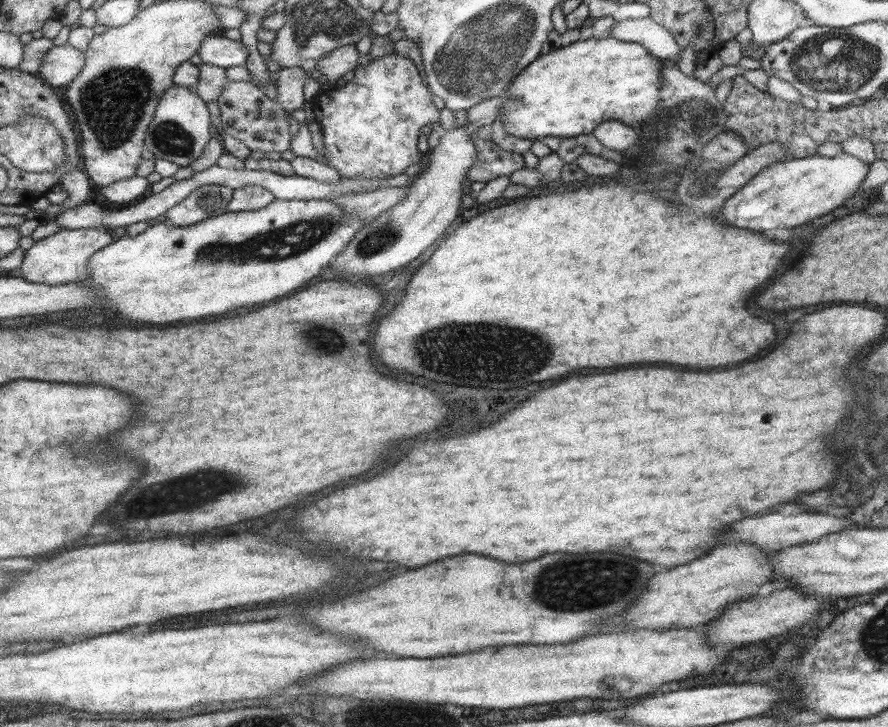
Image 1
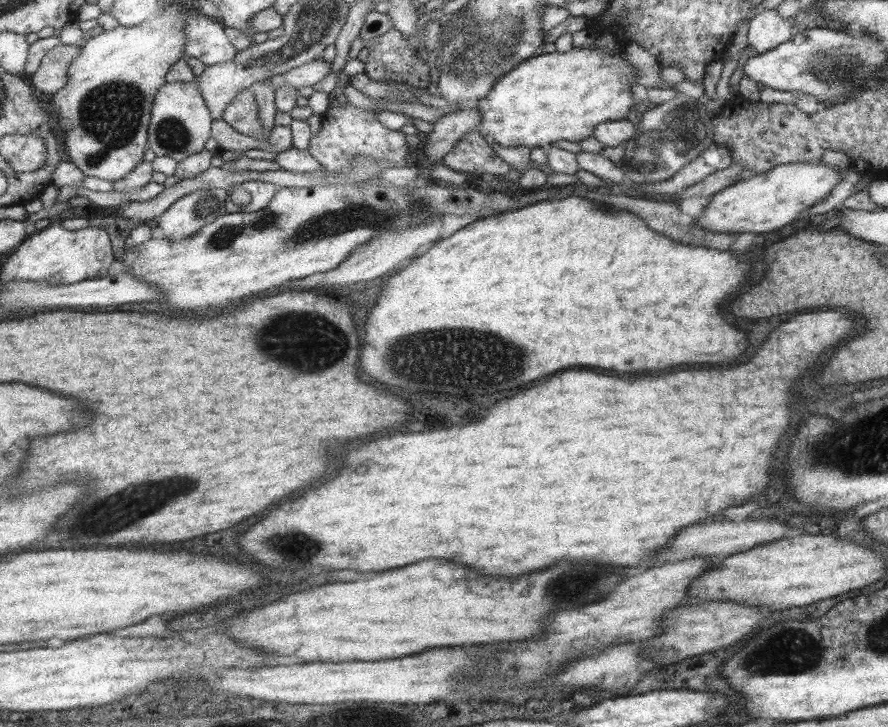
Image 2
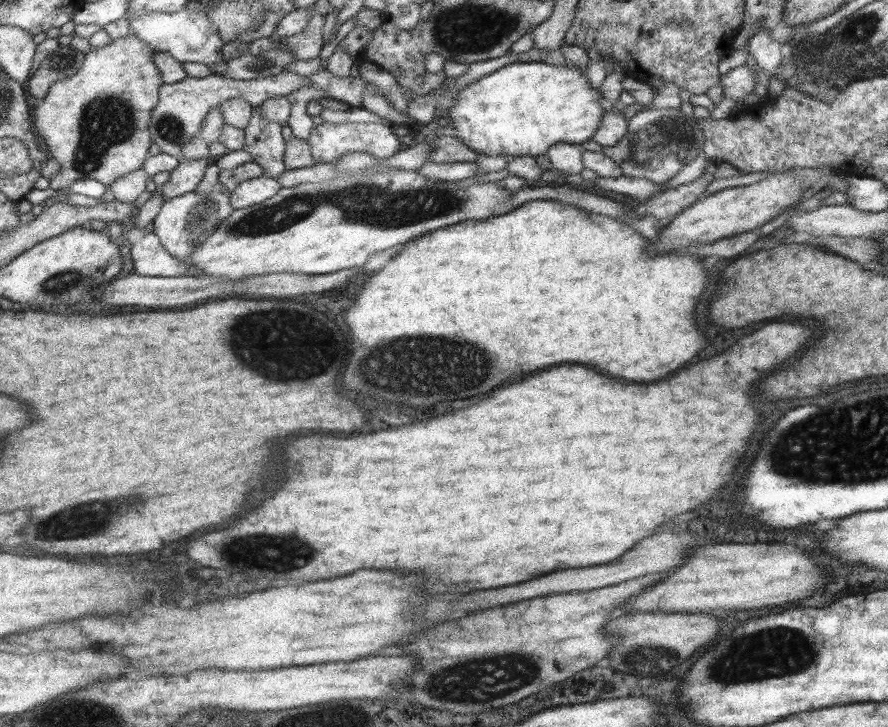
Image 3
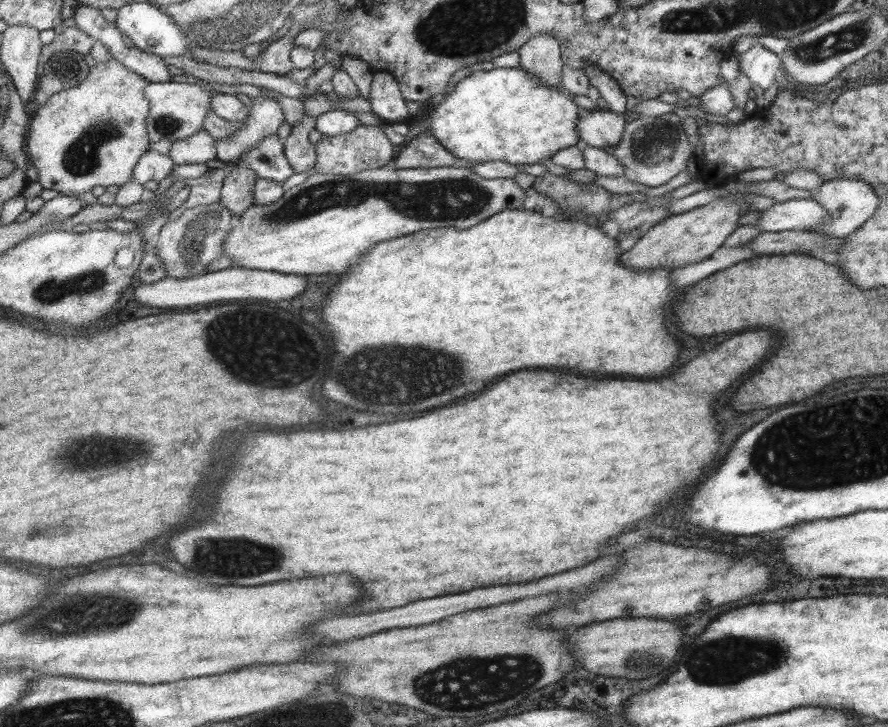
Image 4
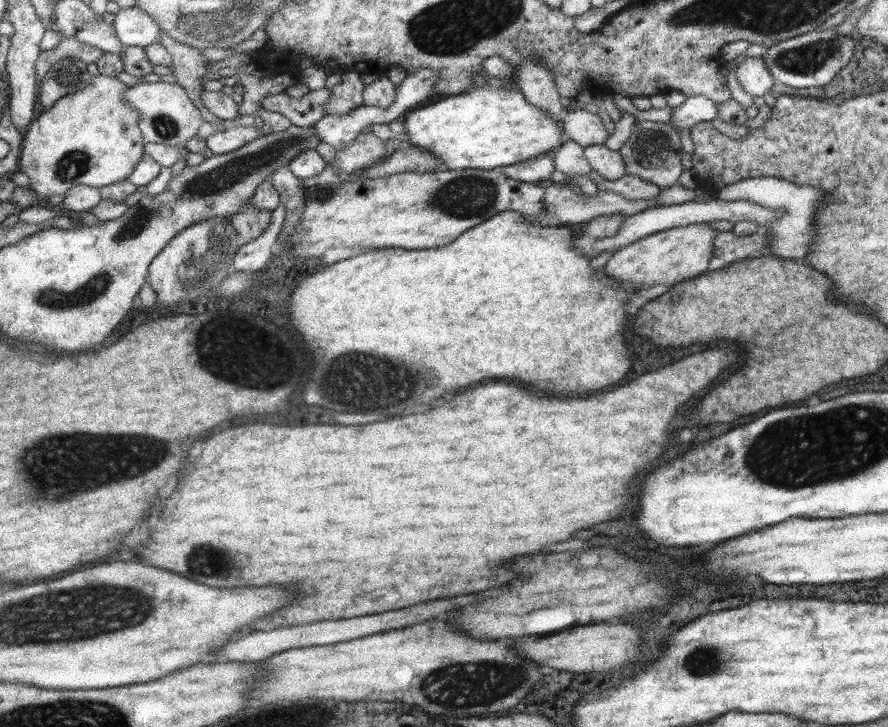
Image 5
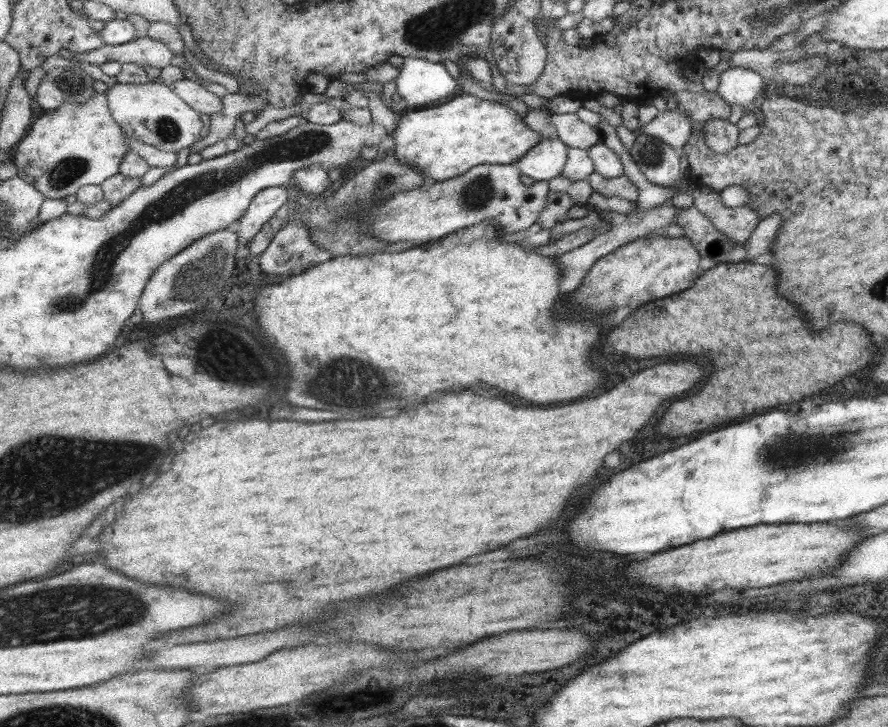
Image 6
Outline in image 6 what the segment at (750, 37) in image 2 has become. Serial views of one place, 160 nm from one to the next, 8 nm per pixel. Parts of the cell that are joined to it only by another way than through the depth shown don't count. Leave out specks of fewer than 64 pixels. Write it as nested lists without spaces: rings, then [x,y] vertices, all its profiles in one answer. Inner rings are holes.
[[[731,67],[718,76],[717,96],[729,106],[748,106],[759,94],[763,94],[765,86],[760,74],[751,69]]]

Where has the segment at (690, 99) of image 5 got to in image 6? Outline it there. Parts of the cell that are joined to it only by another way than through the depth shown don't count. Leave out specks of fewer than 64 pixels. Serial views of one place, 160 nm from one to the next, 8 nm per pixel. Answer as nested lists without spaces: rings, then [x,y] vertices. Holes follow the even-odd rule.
[[[677,106],[671,111],[656,112],[651,121],[641,123],[640,128],[645,136],[653,136],[669,148],[678,151],[691,134],[690,118],[691,116],[685,116],[683,109]]]

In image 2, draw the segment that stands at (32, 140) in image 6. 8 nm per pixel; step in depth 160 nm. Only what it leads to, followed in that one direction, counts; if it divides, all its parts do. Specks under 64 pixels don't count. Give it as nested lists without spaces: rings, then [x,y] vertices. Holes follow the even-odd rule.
[[[169,4],[162,14],[139,26],[127,28],[119,24],[90,37],[69,70],[68,83],[53,95],[52,113],[65,134],[64,152],[86,176],[114,182],[124,179],[143,162],[157,91],[168,83],[169,70],[186,54],[183,14],[176,5]]]

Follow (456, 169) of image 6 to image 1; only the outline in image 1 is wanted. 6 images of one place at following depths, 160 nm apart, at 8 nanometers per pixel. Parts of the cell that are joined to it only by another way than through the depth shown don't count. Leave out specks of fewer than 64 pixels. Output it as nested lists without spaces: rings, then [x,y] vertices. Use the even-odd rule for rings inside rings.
[[[607,38],[579,39],[561,49],[555,49],[533,60],[515,79],[505,88],[506,97],[498,104],[498,118],[503,130],[515,138],[532,141],[544,136],[571,137],[590,133],[598,124],[609,120],[616,120],[629,127],[643,124],[649,130],[653,128],[657,116],[653,114],[659,100],[661,88],[660,66],[657,60],[635,42]]]

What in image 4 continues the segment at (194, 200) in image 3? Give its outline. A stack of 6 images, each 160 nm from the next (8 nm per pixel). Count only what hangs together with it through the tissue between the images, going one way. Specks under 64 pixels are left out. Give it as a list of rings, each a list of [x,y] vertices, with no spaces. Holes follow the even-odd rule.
[[[221,202],[199,206],[191,211],[183,212],[183,216],[171,218],[160,232],[155,244],[156,254],[161,257],[166,273],[171,278],[195,278],[208,272],[216,260],[224,255],[224,244],[232,234],[236,215]]]

